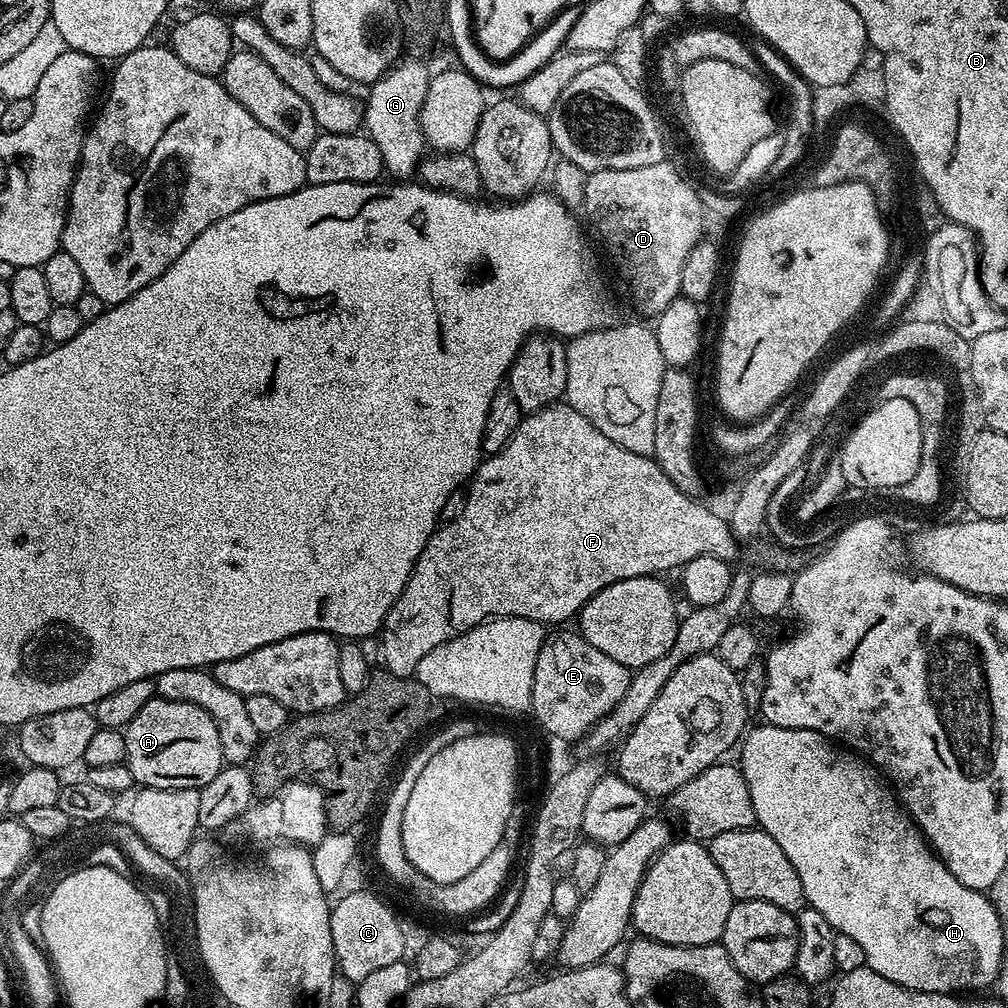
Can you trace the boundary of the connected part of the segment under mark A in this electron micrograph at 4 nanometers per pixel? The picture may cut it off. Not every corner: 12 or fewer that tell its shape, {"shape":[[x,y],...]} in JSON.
{"shape":[[153,698],[122,729],[146,788],[204,788],[226,761],[214,718]]}

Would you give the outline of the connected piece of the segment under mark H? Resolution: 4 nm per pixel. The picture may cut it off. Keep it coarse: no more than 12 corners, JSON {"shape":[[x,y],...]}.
{"shape":[[763,722],[738,767],[807,907],[915,992],[1006,937],[873,765]]}

